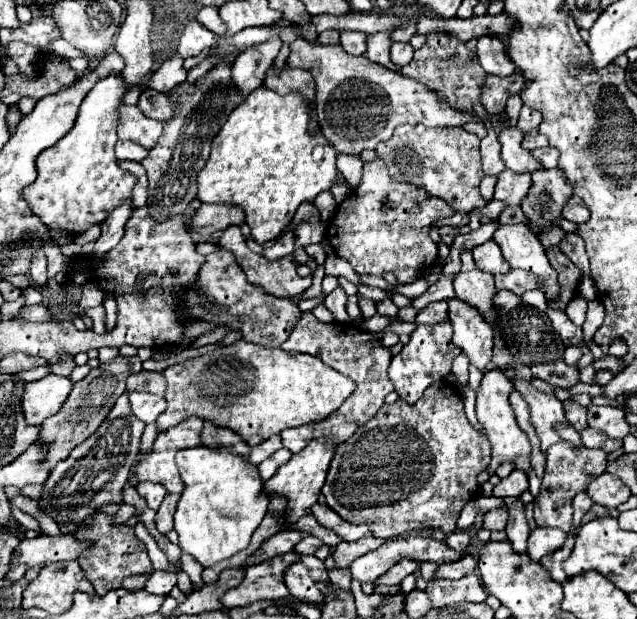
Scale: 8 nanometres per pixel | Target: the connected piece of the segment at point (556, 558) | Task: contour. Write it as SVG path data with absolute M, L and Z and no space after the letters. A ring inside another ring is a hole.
M563 546L559 548L559 552L553 552L551 556L543 556L543 560L539 560L539 564L551 574L551 578L559 584L565 584L569 580L569 576L563 572L563 562L569 558L571 554L571 546Z

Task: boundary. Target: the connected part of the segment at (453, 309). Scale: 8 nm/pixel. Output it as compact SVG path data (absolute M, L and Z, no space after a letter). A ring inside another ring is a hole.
M459 298L449 300L449 320L453 326L453 342L469 356L469 362L481 372L487 372L487 364L493 356L493 330L477 312L477 308L461 302Z

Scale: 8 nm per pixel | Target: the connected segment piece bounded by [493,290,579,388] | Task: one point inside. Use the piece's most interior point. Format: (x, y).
(527, 331)

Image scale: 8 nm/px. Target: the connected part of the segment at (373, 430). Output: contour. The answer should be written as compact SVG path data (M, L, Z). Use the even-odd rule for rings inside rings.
M433 382L413 406L405 400L379 408L363 428L339 444L323 486L327 506L353 524L371 524L373 536L389 538L415 528L441 528L445 534L455 530L463 506L477 492L477 476L489 466L491 448L487 438L477 432L465 412L459 390L447 382Z

